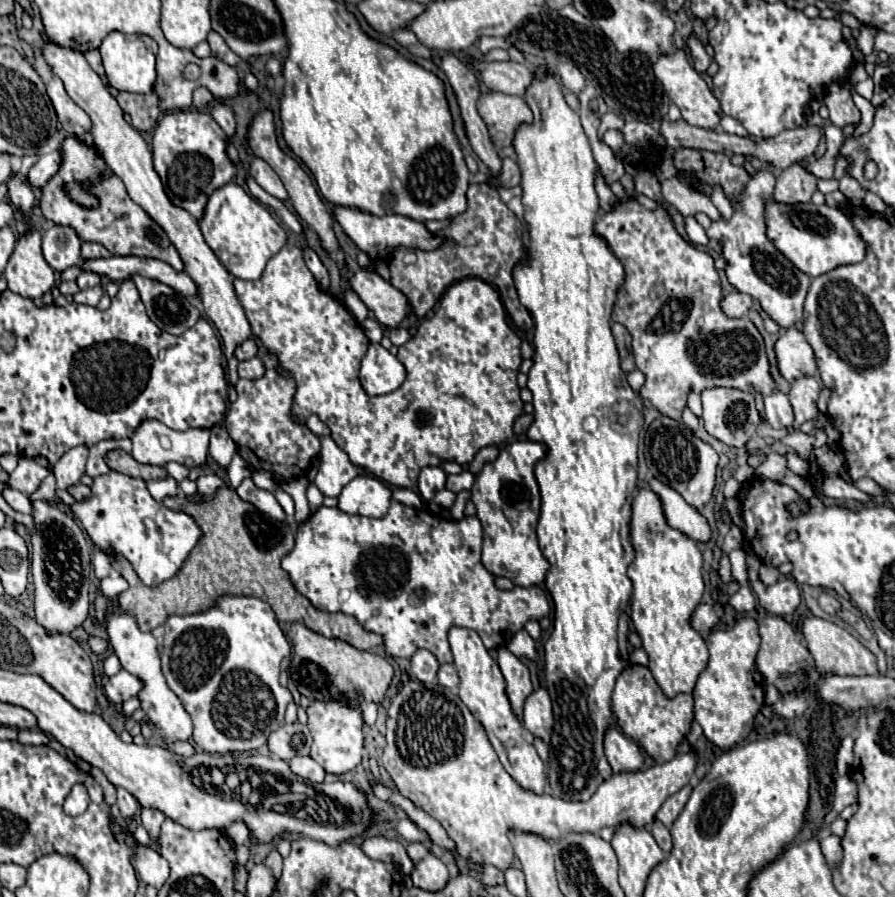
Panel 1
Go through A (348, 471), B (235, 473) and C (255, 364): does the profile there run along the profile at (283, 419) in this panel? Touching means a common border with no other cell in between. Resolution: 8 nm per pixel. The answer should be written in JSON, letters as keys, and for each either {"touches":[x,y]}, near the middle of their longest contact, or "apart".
{"A":{"touches":[320,446]},"B":{"touches":[244,459]},"C":{"touches":[261,376]}}

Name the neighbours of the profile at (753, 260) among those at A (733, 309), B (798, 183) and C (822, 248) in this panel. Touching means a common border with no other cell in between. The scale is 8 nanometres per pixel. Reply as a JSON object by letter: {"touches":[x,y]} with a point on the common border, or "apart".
{"A":{"touches":[746,294]},"B":{"touches":[774,187]},"C":{"touches":[776,247]}}

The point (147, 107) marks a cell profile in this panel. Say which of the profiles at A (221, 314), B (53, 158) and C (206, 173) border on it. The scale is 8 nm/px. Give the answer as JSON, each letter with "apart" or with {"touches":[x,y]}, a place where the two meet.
{"A":{"touches":[118,103]},"B":"apart","C":{"touches":[156,125]}}

